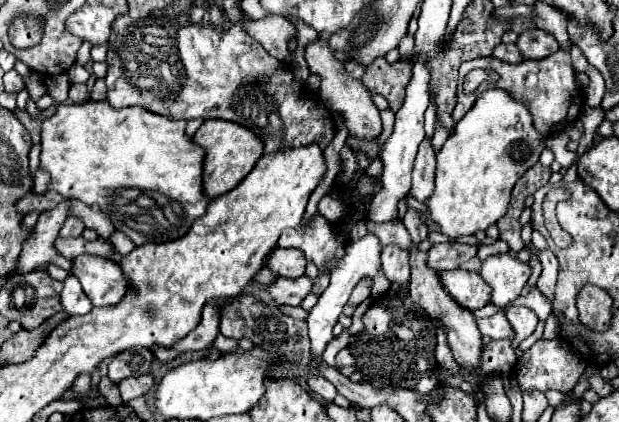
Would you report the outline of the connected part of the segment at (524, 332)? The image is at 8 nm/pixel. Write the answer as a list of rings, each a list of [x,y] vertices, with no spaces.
[[[519,306],[509,308],[507,320],[511,322],[511,326],[513,326],[515,332],[517,332],[517,338],[512,340],[514,349],[519,347],[521,340],[533,334],[533,330],[535,330],[535,326],[537,326],[537,322],[539,322],[537,314],[535,314],[531,308],[519,308]]]

